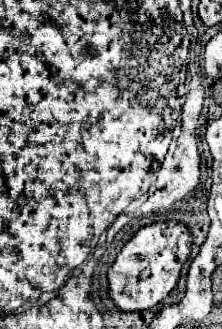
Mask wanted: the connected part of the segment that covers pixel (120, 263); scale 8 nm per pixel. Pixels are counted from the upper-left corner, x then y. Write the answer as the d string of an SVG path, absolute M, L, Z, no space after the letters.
M179 222L143 226L117 254L107 272L107 294L121 312L141 312L157 306L177 284L179 272L191 252L191 234Z

